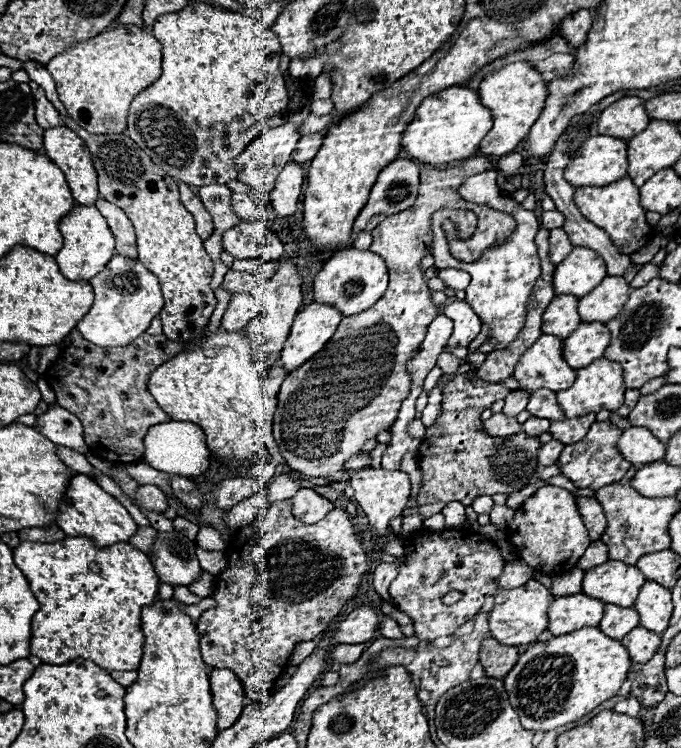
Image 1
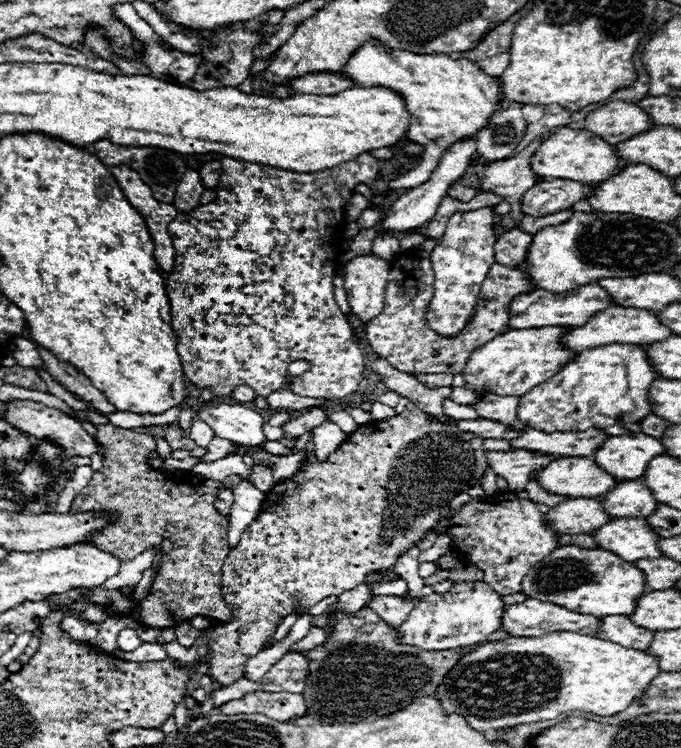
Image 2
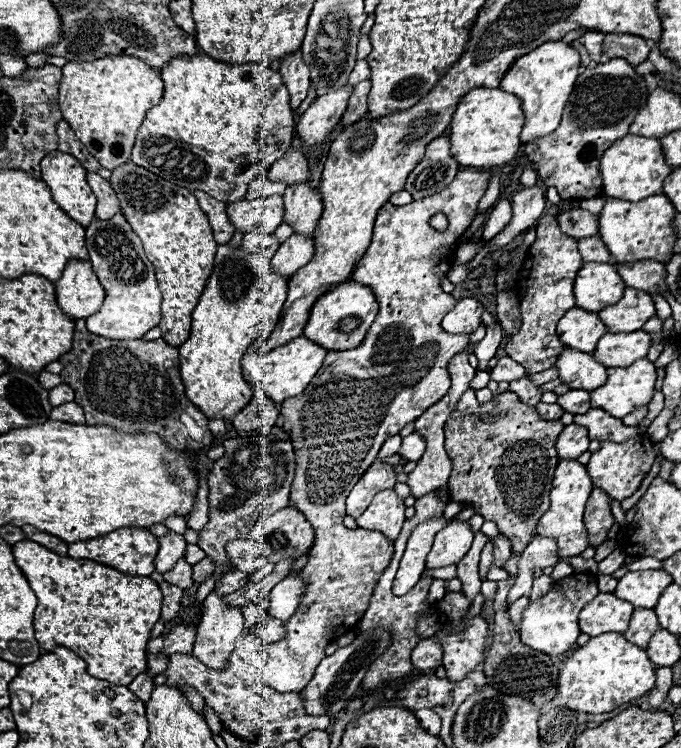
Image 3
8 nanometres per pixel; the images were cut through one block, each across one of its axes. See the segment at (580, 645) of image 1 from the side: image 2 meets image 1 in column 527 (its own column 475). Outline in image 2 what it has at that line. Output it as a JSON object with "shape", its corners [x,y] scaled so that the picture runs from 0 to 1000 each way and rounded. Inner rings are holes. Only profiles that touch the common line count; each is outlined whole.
{"shape":[[[811,845],[796,853],[761,853],[714,858],[699,869],[681,874],[664,898],[643,917],[640,930],[652,949],[673,952],[696,976],[717,979],[725,973],[752,973],[775,965],[811,963],[828,952],[852,949],[875,957],[902,957],[916,952],[934,933],[940,933],[954,912],[969,901],[963,877],[946,869],[916,866],[896,856],[858,850],[846,845]]]}

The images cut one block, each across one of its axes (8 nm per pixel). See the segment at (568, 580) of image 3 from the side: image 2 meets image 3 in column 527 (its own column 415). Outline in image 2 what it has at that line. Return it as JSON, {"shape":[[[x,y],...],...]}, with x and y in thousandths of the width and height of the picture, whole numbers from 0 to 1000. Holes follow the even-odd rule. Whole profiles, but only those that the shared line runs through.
{"shape":[[[667,778],[655,794],[620,797],[599,829],[584,837],[584,856],[623,869],[670,869],[717,856],[717,850],[737,840],[737,821],[743,807],[737,797],[711,778]]]}

